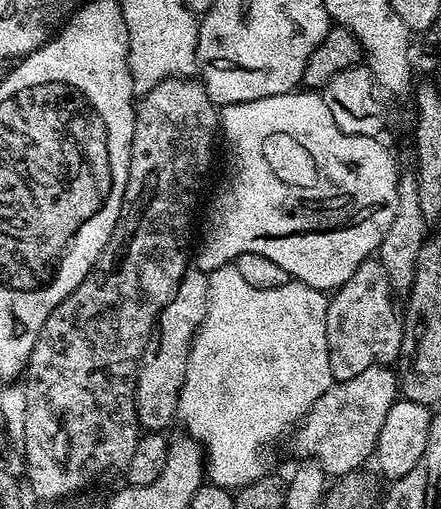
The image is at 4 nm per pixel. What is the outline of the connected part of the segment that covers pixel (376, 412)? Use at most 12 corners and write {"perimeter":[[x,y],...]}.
{"perimeter":[[397,374],[334,382],[292,429],[329,478],[376,453]]}

